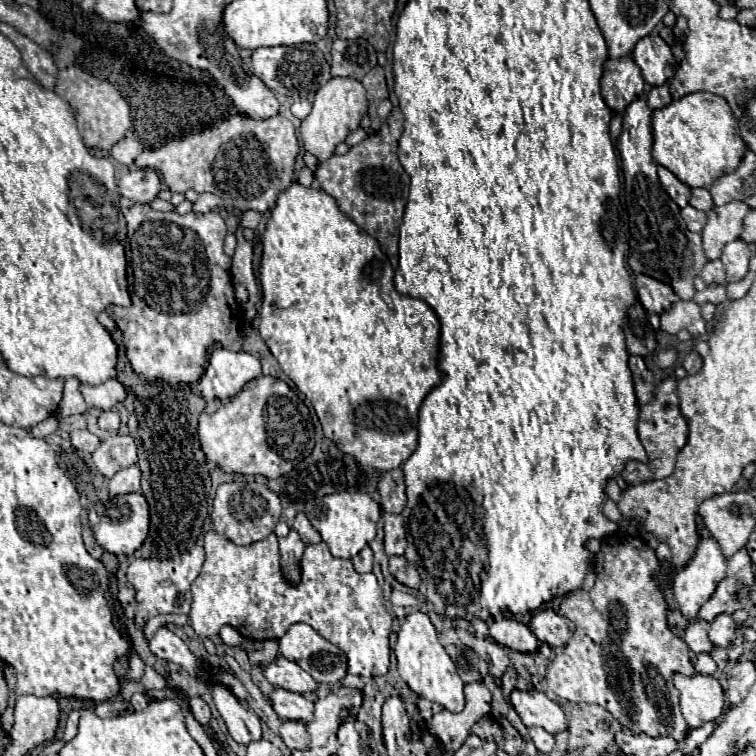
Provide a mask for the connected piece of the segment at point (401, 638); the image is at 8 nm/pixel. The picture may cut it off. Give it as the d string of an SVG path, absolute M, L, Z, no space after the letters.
M412 612L406 616L398 632L394 654L398 658L398 674L410 686L412 692L416 692L418 696L430 702L440 704L450 712L460 712L464 708L464 692L462 692L464 684L456 674L456 666L446 654L446 650L442 648L438 640L438 632L426 614Z

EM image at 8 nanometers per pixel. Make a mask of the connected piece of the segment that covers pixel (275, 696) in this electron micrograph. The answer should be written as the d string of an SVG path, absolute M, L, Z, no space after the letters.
M274 688L266 696L266 700L270 700L274 712L284 720L300 720L300 722L312 720L314 704L308 702L302 694L296 694L284 688Z

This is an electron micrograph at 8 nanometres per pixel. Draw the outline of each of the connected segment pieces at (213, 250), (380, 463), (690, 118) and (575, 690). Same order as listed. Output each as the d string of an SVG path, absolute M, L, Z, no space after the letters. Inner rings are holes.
M134 204L132 208L128 208L124 212L126 222L128 222L128 288L130 288L130 298L132 298L132 306L130 308L120 308L120 306L110 306L106 312L114 318L116 326L122 330L124 336L124 346L126 346L126 356L134 368L136 374L144 376L146 380L164 380L172 386L182 384L182 386L192 386L200 380L200 376L204 374L206 368L206 360L208 360L208 348L214 344L222 344L228 350L242 350L242 336L240 336L240 324L238 324L238 304L234 300L234 286L230 280L230 264L232 258L224 254L224 236L226 236L226 222L218 212L206 212L206 214L176 214L176 212L156 212L152 210L148 204Z
M294 182L290 188L280 192L278 202L272 210L272 216L266 224L266 230L262 234L262 264L260 264L260 284L262 284L262 308L260 308L260 336L278 360L282 372L296 384L296 388L306 394L306 398L312 402L318 420L324 428L326 438L330 438L342 452L354 456L360 464L376 468L380 472L388 472L392 468L400 468L404 460L416 450L418 444L418 410L426 394L442 382L442 372L438 368L438 356L440 356L440 322L434 310L418 300L408 298L396 292L394 288L394 270L390 260L380 250L376 238L366 234L362 228L358 228L352 220L348 220L336 206L336 200L328 196L322 190L304 188L302 184Z
M694 92L656 110L652 134L654 160L690 188L710 188L716 178L734 172L746 152L746 142L738 134L738 122L726 98L712 92Z
M606 538L602 550L594 556L596 584L592 590L574 590L562 598L560 614L576 624L572 640L556 654L554 662L548 666L546 682L548 686L568 702L588 702L606 708L622 728L632 730L632 734L646 734L652 738L672 736L682 742L688 734L688 724L678 706L678 692L672 684L676 672L684 676L696 674L688 646L678 638L666 620L666 600L660 592L656 570L660 562L652 548L646 546L642 538ZM610 604L612 604L612 636L610 636Z

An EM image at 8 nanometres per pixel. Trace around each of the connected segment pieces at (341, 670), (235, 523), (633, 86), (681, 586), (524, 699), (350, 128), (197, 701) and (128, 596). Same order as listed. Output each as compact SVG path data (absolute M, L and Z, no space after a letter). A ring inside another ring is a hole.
M292 624L280 638L280 654L304 668L316 682L342 682L348 670L346 654L308 624Z
M238 478L238 480L224 482L218 486L210 518L212 518L214 530L226 536L228 540L232 540L234 544L250 544L250 542L266 538L274 530L280 518L280 512L282 512L282 506L280 506L280 498L276 492L272 492L262 482L256 482L254 478L252 480Z
M632 56L622 58L608 58L604 64L604 74L600 80L604 102L614 112L624 112L624 108L643 96L645 82L640 74L638 64Z
M714 538L700 540L694 558L676 574L674 596L682 614L694 620L700 606L710 600L716 586L726 576L726 558Z
M514 690L510 700L512 700L514 710L520 714L522 722L528 728L542 726L550 734L558 734L558 732L564 732L568 728L564 710L542 692Z
M330 78L314 98L312 112L302 120L300 126L300 138L304 142L304 148L312 152L320 162L328 160L334 154L334 148L338 142L344 142L350 132L354 132L360 126L360 120L368 112L368 98L364 86L354 78Z
M190 698L190 710L192 710L194 718L196 718L202 726L208 726L208 724L210 724L212 714L210 714L208 704L206 704L202 698Z
M120 568L120 572L118 572L118 588L120 588L120 592L118 592L118 598L120 598L120 602L122 604L128 604L128 602L132 602L134 600L134 586L126 580L126 572L122 572L124 568Z

